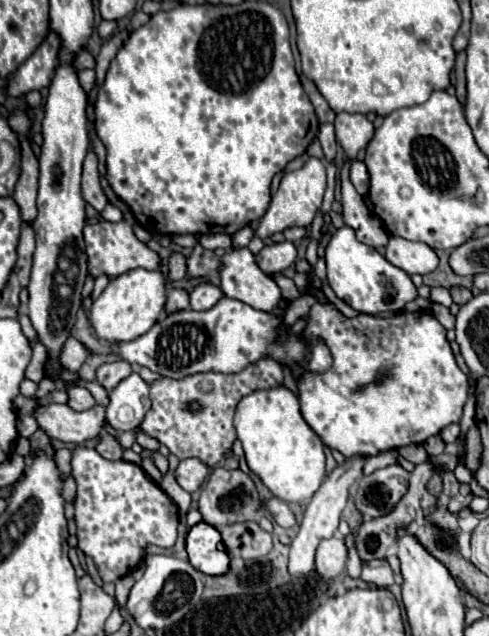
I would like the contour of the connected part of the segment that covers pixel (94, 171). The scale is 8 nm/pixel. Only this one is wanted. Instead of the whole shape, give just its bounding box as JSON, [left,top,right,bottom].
[82,147,108,211]

